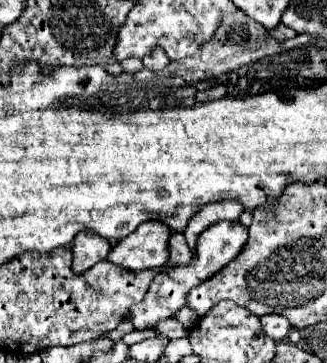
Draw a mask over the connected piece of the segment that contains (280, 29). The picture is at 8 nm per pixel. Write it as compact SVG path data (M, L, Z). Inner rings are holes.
M279 23L275 29L271 29L271 31L269 31L269 35L271 35L273 39L277 39L277 41L285 41L285 39L291 39L291 37L295 37L297 33L295 33L293 29L285 27L283 23Z

